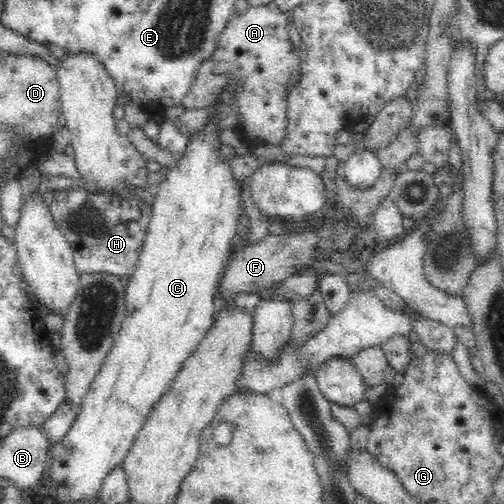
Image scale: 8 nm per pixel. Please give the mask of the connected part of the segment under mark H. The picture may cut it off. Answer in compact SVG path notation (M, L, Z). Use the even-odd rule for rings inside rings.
M80 187L57 192L49 210L54 226L58 227L58 231L62 232L66 242L70 244L75 269L79 273L107 272L129 277L131 272L134 272L151 219L150 205L138 199L108 199L106 195L90 194Z

